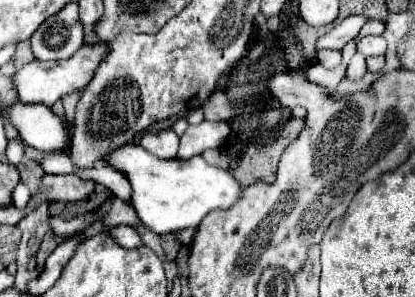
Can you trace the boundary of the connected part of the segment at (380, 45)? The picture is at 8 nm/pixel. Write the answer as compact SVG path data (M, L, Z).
M366 36L358 44L358 52L364 56L378 56L386 52L386 40L382 36Z

